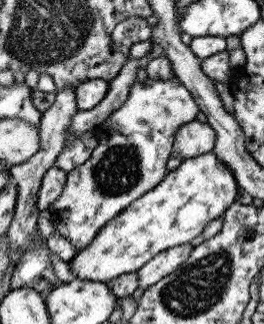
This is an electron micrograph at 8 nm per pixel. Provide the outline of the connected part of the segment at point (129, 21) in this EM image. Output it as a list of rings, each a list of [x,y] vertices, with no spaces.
[[[129,16],[117,23],[110,38],[116,48],[123,50],[122,54],[127,61],[132,59],[129,58],[129,52],[126,51],[129,46],[139,41],[147,41],[151,35],[152,27],[145,22],[145,18]]]

